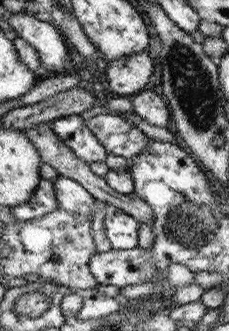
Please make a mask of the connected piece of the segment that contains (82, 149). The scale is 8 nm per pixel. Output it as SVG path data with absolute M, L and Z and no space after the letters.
M72 114L51 123L53 132L80 158L89 165L93 161L105 161L108 149L88 129L86 120Z

